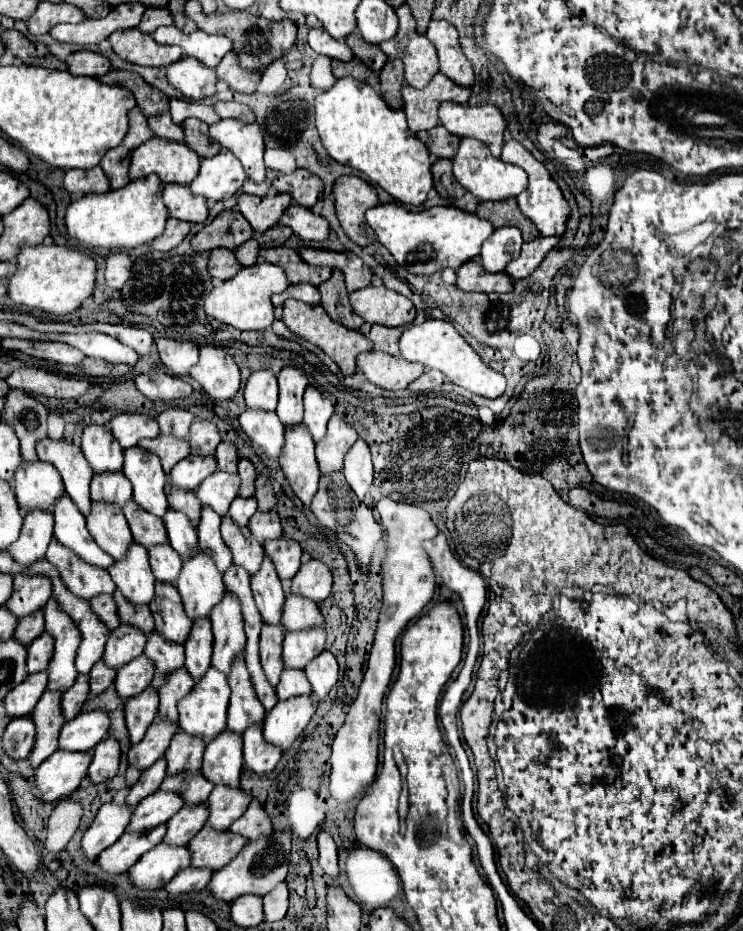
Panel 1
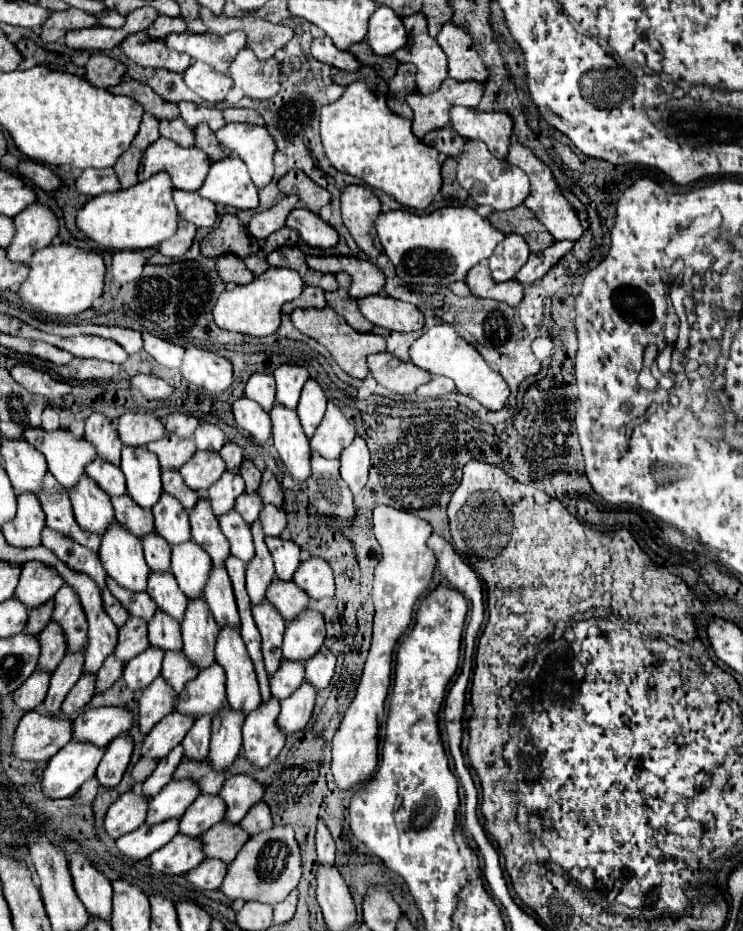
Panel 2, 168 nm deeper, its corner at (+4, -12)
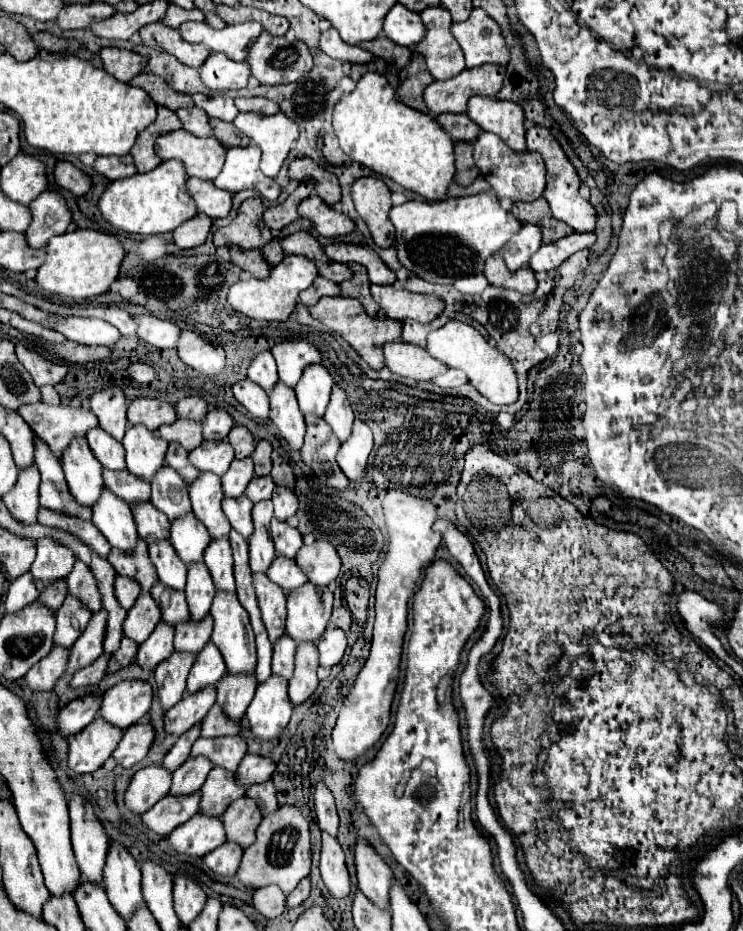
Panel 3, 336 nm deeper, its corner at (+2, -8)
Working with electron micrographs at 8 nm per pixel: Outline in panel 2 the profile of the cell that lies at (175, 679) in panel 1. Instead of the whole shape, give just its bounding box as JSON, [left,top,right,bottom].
[162,652,198,694]

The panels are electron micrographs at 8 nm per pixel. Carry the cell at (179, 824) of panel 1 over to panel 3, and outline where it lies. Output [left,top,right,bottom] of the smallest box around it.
[200,768,246,816]

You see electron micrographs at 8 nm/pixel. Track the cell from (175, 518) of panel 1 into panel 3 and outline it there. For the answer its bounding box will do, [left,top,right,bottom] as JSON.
[150,464,192,520]

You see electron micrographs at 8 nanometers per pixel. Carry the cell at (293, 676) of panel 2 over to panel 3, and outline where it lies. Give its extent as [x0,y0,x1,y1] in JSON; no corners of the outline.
[272,636,296,678]

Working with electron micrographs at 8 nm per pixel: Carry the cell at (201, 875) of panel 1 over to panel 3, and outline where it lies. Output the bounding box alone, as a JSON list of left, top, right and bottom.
[206,842,242,876]

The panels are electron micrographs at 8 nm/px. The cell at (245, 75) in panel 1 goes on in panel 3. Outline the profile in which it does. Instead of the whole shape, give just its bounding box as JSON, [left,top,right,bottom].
[246,32,312,84]

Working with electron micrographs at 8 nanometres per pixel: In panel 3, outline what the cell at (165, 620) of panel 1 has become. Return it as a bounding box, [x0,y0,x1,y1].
[148,540,188,590]

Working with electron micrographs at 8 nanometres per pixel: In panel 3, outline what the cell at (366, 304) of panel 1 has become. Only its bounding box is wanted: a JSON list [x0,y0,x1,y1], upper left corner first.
[372,286,444,324]

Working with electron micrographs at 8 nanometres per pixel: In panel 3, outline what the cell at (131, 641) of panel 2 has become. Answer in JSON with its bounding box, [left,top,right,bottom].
[124,592,162,644]

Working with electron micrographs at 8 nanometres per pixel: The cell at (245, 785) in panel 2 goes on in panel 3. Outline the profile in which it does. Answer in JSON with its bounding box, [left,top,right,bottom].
[238,754,276,788]

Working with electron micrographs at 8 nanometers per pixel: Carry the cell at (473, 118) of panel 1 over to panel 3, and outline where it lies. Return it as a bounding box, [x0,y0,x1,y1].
[468,96,526,150]

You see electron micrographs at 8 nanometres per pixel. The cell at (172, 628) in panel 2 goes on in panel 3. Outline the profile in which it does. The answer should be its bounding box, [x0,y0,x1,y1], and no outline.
[150,582,190,624]

